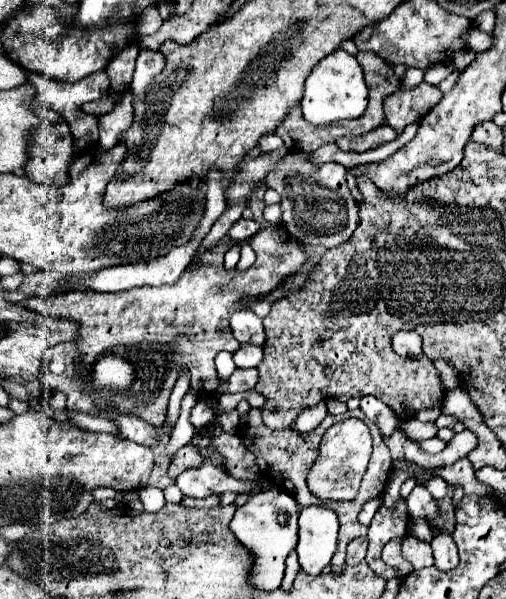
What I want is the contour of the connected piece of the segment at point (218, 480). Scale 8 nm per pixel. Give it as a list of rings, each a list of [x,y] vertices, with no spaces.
[[[205,458],[199,468],[189,468],[183,474],[179,474],[175,478],[175,484],[185,496],[205,498],[211,494],[223,494],[225,490],[249,492],[257,482],[235,480],[233,476],[223,472],[219,466],[215,466],[209,458]]]

